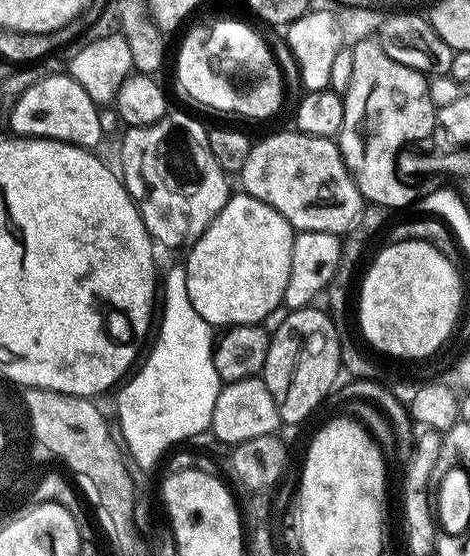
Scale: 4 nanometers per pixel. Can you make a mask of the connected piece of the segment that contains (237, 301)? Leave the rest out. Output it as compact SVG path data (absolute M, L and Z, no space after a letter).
M245 192L231 193L226 199L224 208L220 208L220 212L212 220L212 224L208 224L208 228L199 238L189 247L186 262L184 261L184 283L186 282L185 301L192 308L196 308L196 312L200 312L200 316L211 326L211 328L229 328L231 326L256 326L265 323L268 312L272 312L276 307L283 305L282 297L284 296L284 288L288 288L288 272L292 272L292 244L295 236L294 227L288 224L288 220L284 220L284 216L280 216L280 212L276 212L266 202L256 200L252 195Z

